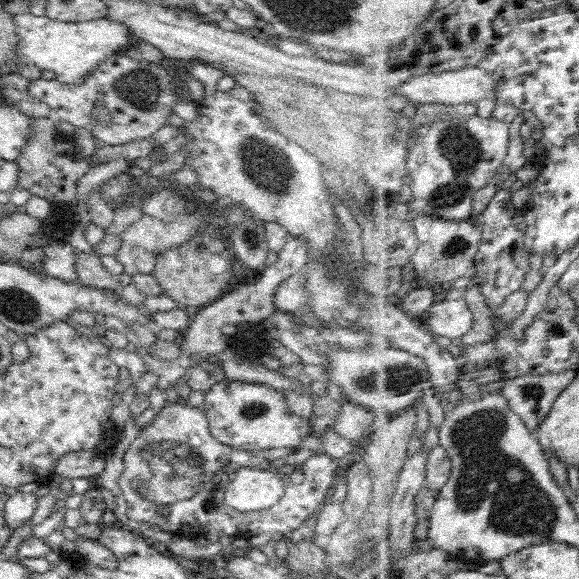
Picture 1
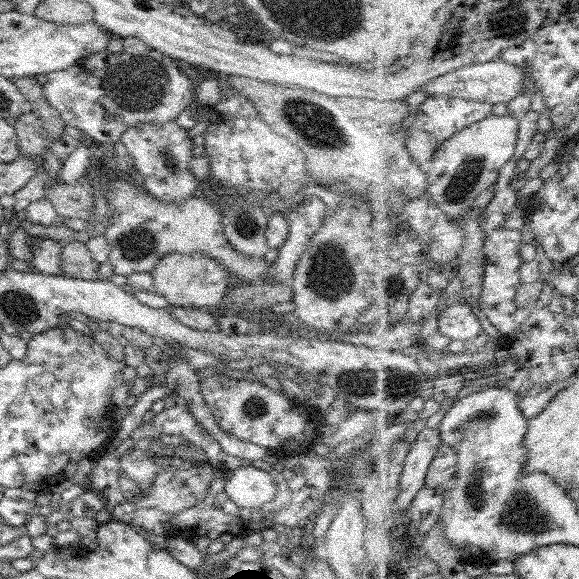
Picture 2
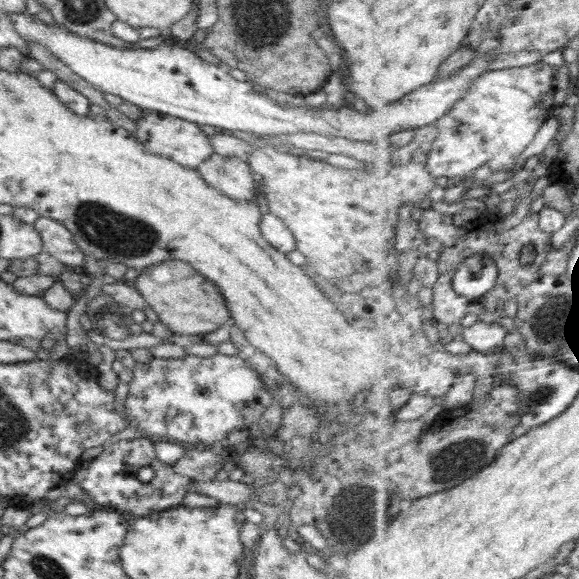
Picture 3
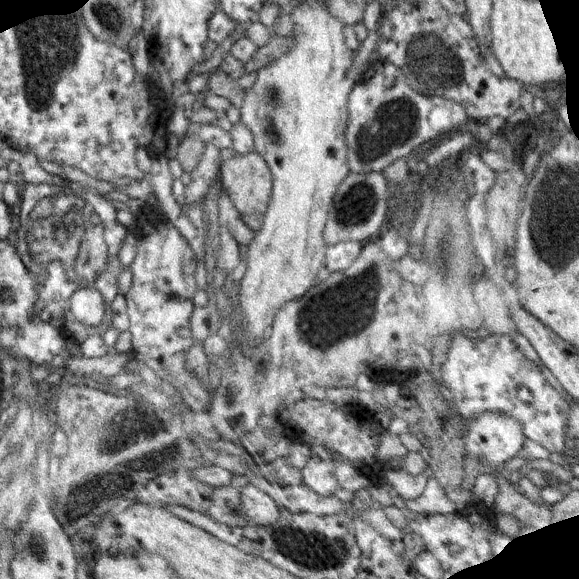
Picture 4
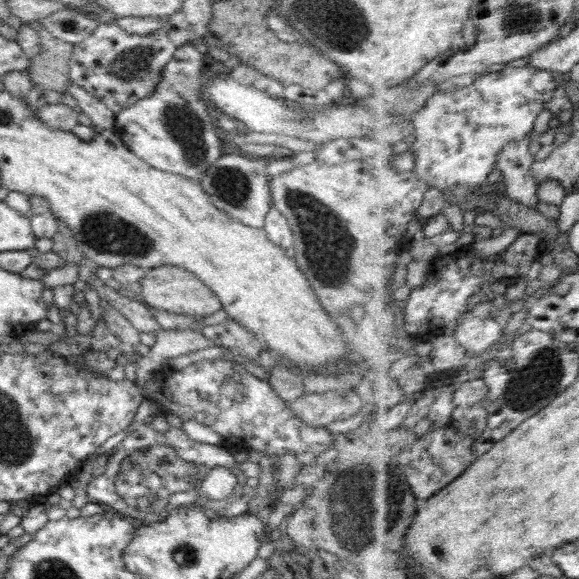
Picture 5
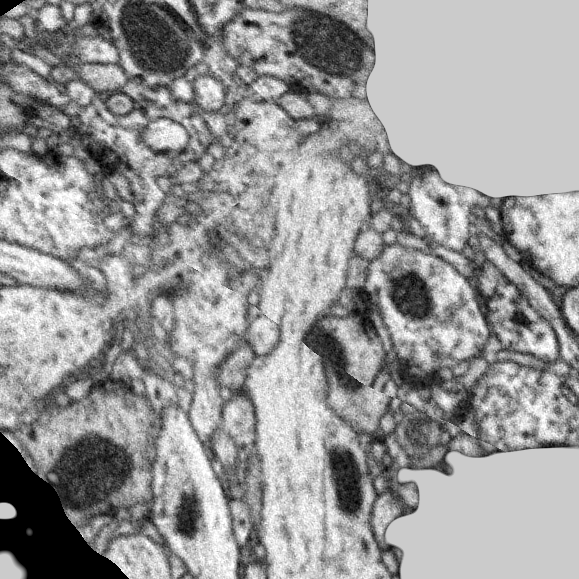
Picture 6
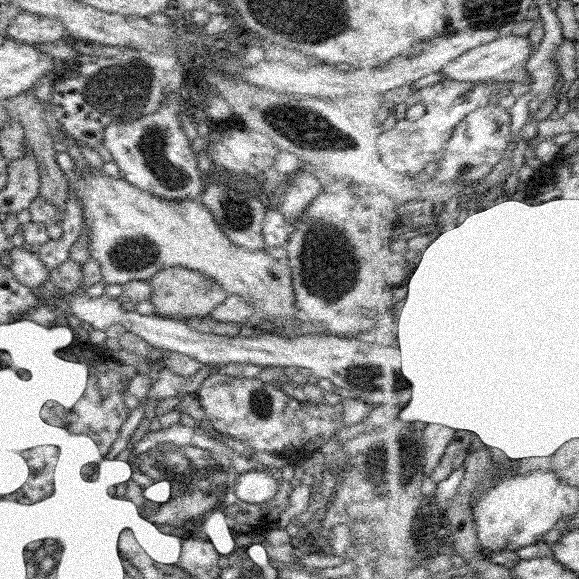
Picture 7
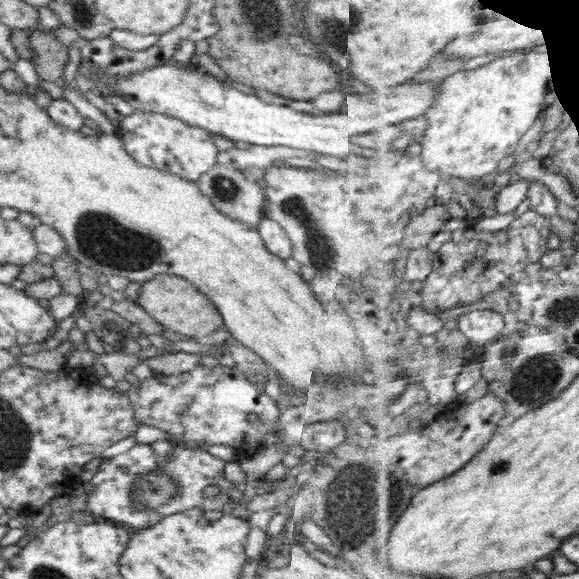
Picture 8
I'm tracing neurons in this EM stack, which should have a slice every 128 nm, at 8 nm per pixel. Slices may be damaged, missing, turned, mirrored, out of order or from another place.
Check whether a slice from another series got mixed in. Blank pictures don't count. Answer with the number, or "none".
none

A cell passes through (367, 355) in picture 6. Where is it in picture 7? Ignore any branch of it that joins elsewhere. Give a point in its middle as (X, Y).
(178, 294)

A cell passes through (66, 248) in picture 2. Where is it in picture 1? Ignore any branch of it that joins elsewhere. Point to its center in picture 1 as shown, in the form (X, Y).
(90, 271)

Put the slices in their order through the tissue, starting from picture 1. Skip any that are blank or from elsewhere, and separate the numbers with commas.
1, 2, 7, 4, 5, 8, 3, 6

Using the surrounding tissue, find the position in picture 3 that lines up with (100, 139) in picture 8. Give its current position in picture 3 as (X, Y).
(101, 129)

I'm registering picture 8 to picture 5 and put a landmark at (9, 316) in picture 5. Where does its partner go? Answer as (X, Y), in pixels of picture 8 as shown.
(8, 326)

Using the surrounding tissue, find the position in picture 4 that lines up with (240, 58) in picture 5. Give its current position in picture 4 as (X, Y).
(485, 156)

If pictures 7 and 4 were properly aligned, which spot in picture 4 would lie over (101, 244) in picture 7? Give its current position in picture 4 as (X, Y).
(274, 96)

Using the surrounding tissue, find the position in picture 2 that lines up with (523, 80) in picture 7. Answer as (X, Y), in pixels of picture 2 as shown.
(537, 96)

